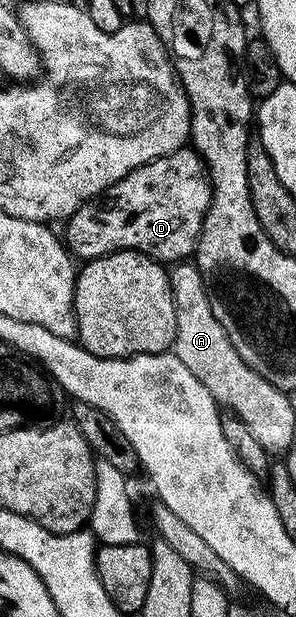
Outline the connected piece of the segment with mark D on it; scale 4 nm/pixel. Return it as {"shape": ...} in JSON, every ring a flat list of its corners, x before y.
{"shape":[[193,149,176,151,168,159,157,159,131,173,116,187,109,188,104,198,94,199,92,203,80,207,67,223,68,250,81,261,106,259,108,255,117,255,120,251,138,251,162,265,184,264,196,256,197,242,201,240,201,230,212,200,213,183,209,180,205,160]]}

